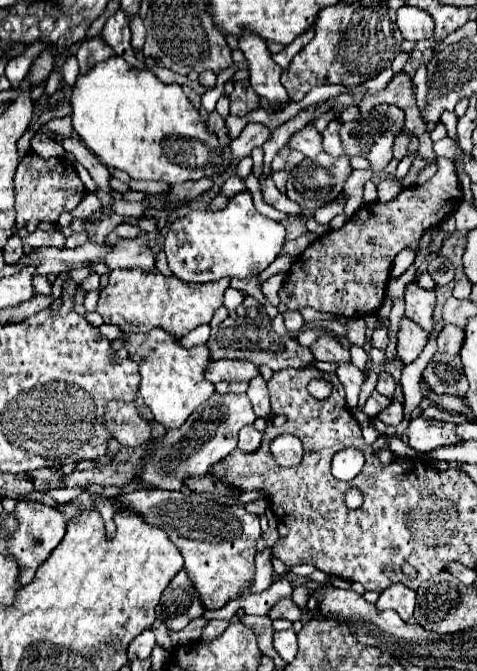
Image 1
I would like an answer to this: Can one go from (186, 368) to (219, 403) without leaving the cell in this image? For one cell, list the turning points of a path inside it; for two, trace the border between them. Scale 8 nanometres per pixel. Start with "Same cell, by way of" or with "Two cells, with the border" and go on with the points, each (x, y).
Two cells, with the border (167, 429), (179, 428), (204, 402), (206, 402), (206, 400), (208, 400), (208, 398), (210, 398), (210, 396), (213, 396), (215, 392)

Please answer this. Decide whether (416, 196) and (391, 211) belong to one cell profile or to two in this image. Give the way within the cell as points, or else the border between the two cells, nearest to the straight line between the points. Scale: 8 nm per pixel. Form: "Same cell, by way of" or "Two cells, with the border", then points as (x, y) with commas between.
Same cell, by way of (400, 216)

